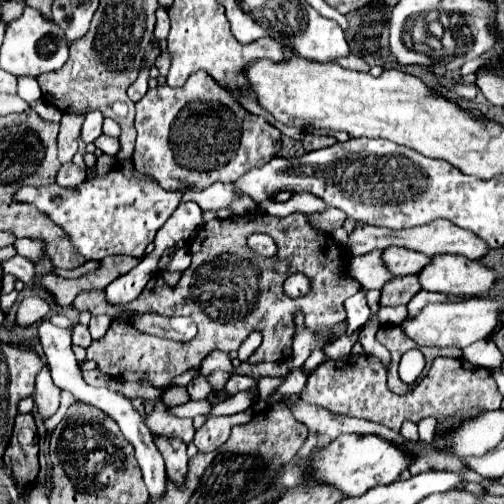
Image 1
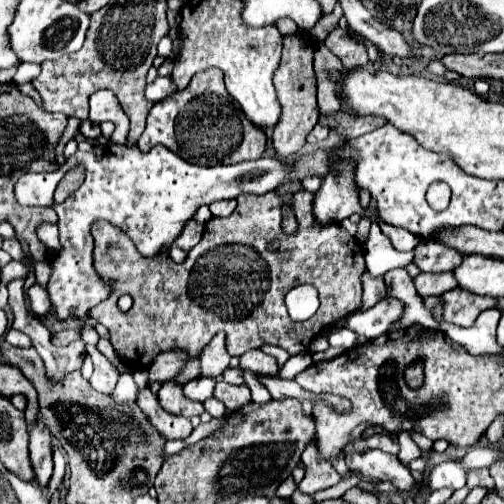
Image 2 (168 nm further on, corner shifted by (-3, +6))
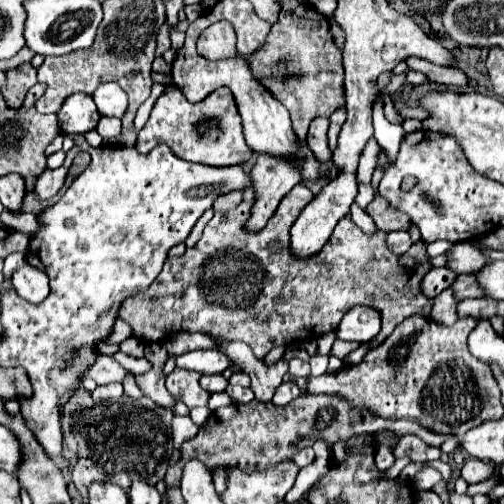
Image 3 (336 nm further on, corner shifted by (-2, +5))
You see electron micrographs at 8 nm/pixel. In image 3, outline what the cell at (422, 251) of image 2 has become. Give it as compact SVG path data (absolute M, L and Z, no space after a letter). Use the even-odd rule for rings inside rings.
M469 241L467 243L455 243L445 255L447 255L445 267L455 271L455 273L475 273L479 267L483 267L483 263L489 261Z

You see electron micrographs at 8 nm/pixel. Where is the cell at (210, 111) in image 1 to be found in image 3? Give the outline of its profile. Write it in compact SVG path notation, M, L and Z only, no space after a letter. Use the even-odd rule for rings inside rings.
M227 87L215 89L201 103L189 103L179 89L171 89L171 91L163 93L155 101L149 121L139 131L135 149L139 153L149 153L155 145L161 145L161 143L169 145L169 149L179 159L213 165L213 167L243 165L253 155L253 151L247 147L247 143L243 139L237 105Z

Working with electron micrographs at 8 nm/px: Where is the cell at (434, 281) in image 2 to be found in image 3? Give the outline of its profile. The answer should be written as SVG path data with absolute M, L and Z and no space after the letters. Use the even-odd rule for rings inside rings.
M471 273L457 275L455 281L451 283L451 289L453 289L453 297L457 301L465 299L465 297L481 297L483 295L481 287L477 287L477 283L475 283L475 275L471 275Z

